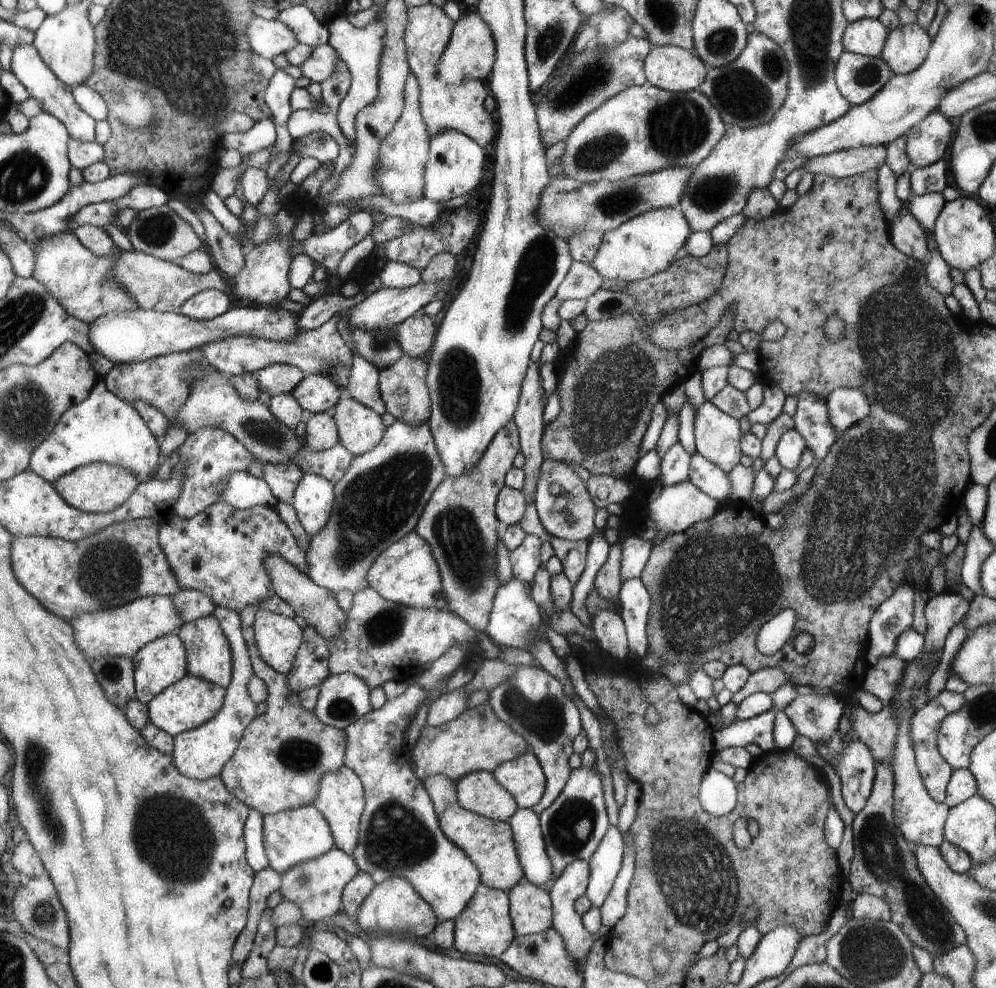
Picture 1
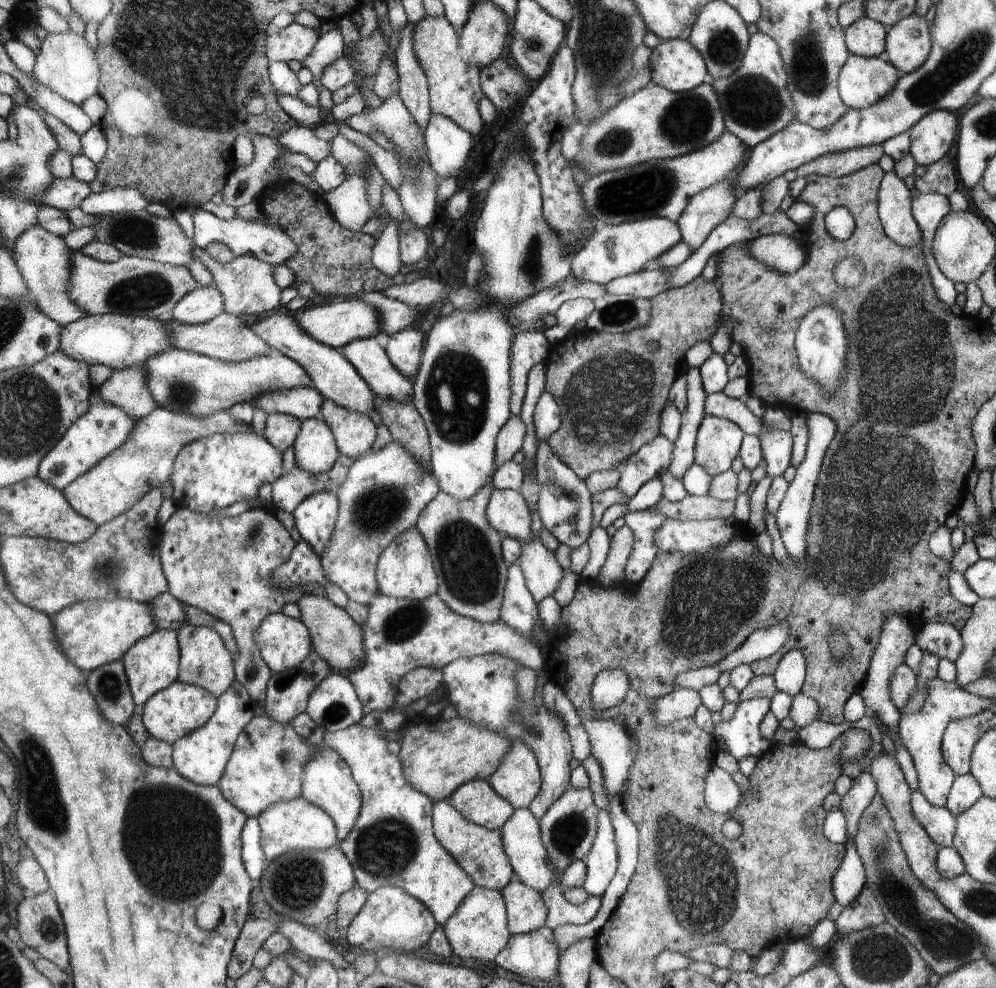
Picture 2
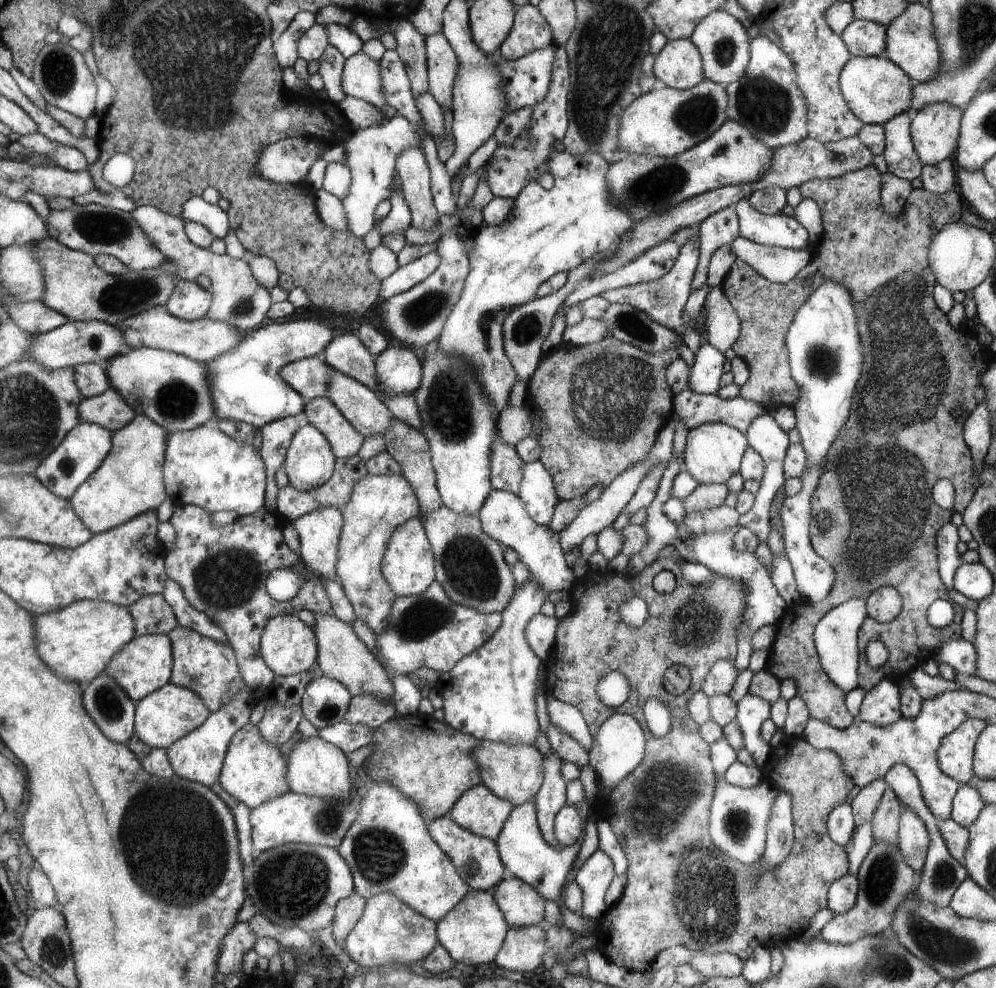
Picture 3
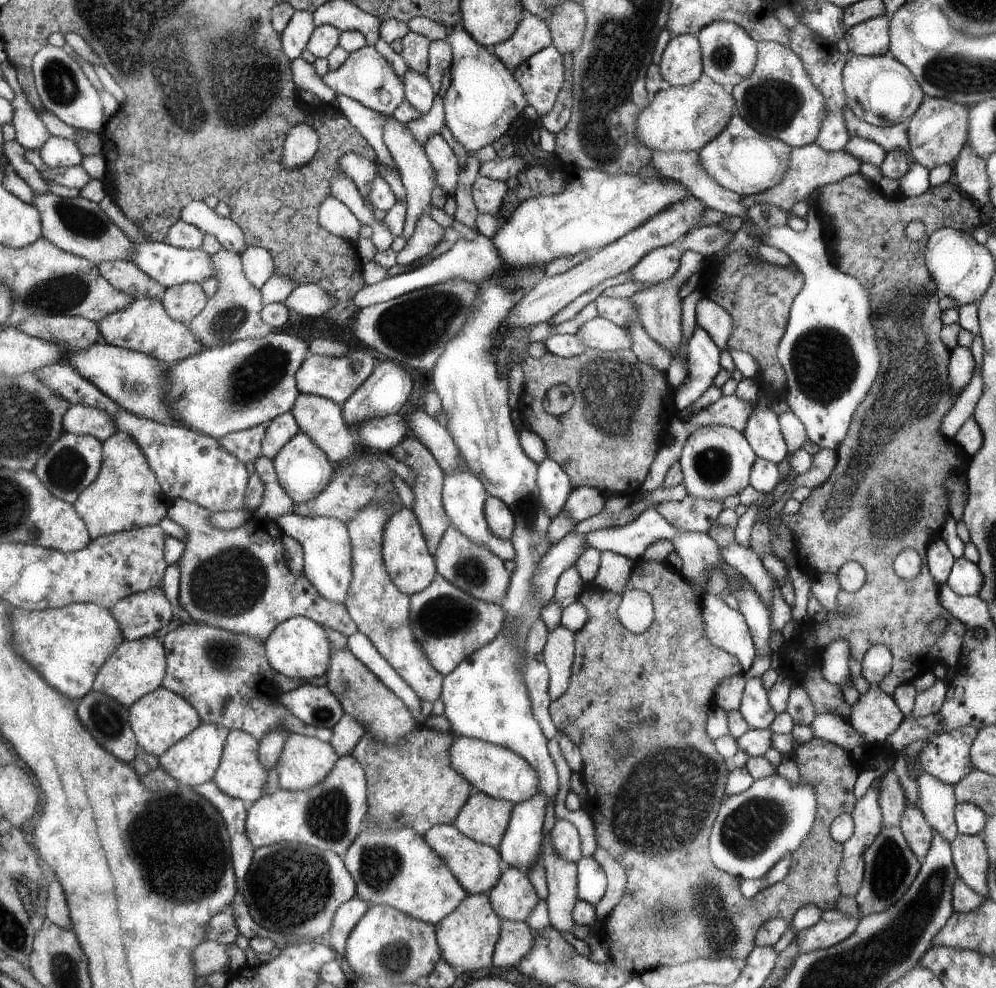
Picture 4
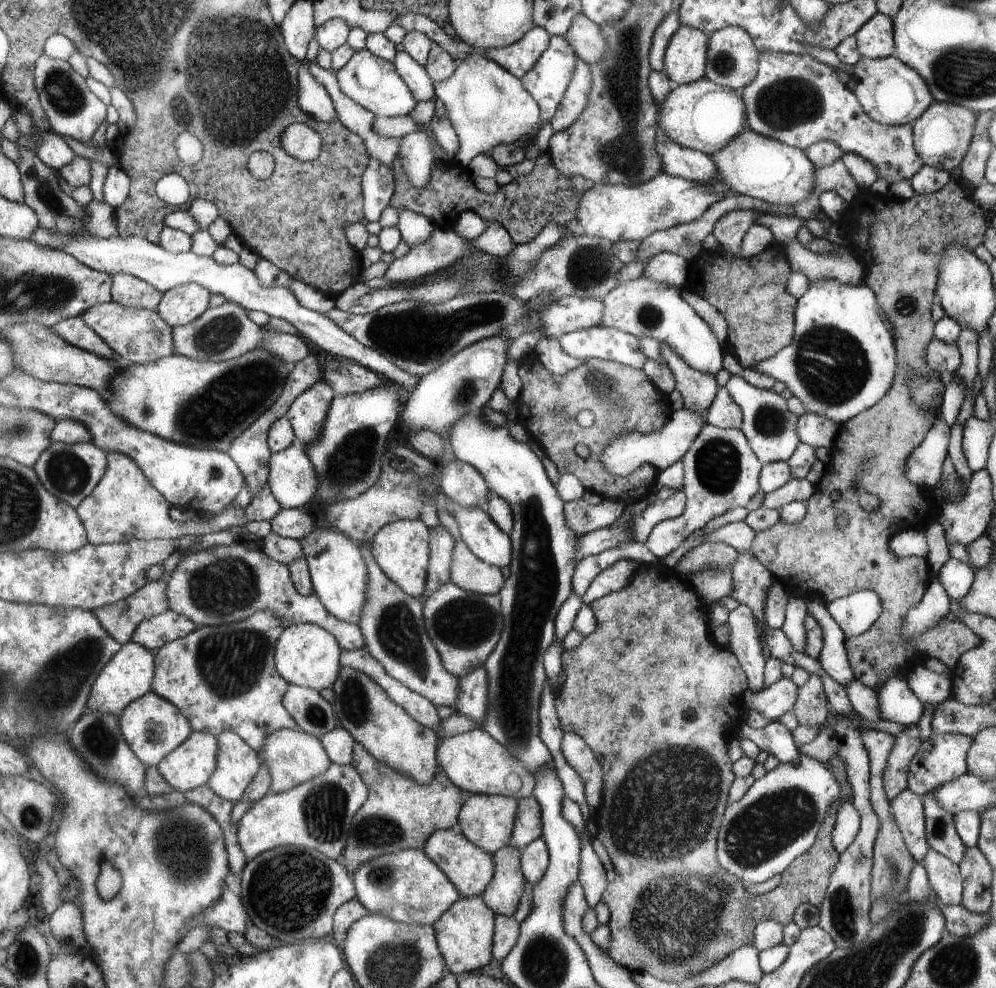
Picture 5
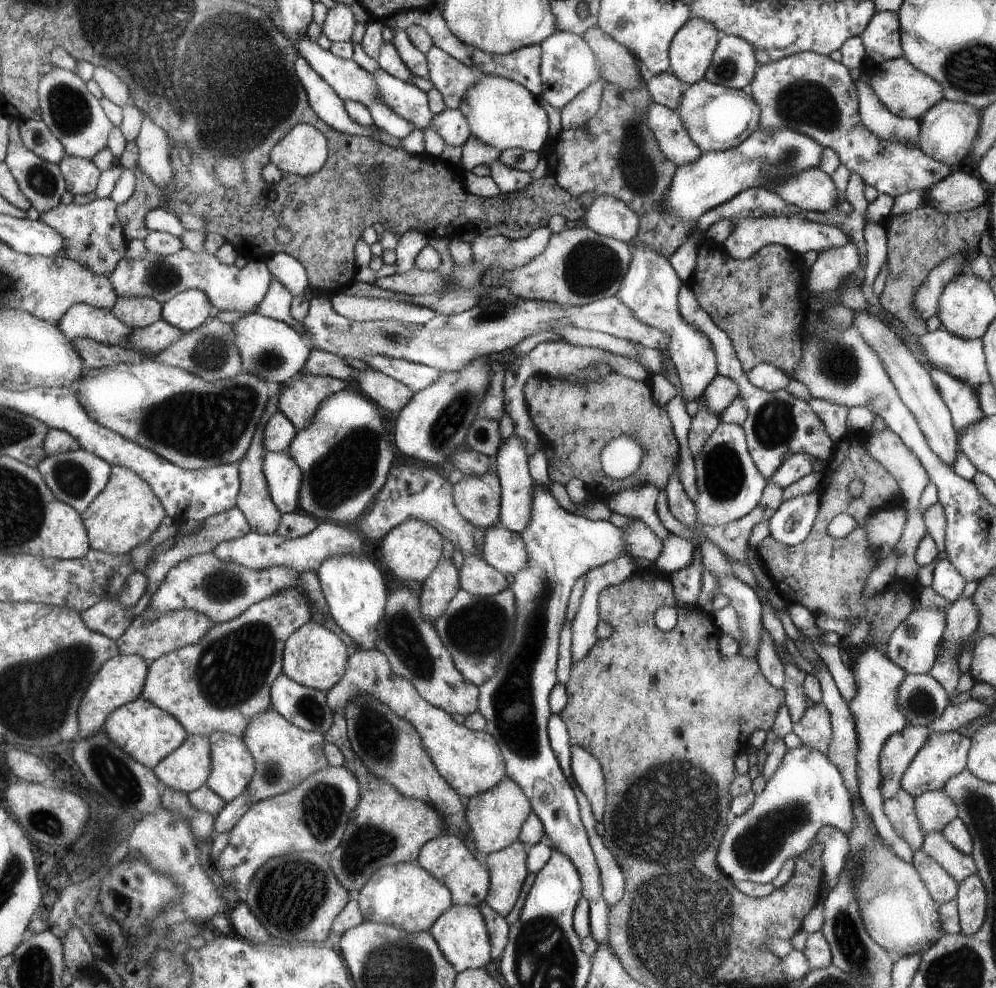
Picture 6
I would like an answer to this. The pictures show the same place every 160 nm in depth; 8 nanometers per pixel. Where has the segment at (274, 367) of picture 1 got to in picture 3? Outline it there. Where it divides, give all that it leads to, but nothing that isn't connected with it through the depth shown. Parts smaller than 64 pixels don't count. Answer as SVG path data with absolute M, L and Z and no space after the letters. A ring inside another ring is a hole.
M142 347L129 354L115 356L106 367L111 385L135 408L137 415L149 416L171 433L198 428L217 416L211 392L213 384L209 382L209 362L167 350ZM317 355L282 366L279 376L289 388L295 389L308 402L313 398L324 397L328 391L329 372L331 370L327 368L322 357Z

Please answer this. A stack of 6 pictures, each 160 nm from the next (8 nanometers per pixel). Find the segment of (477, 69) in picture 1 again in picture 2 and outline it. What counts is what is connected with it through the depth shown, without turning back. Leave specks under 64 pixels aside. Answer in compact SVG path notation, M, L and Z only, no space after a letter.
M491 1L474 2L468 20L464 27L459 29L458 48L461 52L461 62L467 61L468 65L477 68L492 63L497 57L503 55L509 30L508 16L496 4Z

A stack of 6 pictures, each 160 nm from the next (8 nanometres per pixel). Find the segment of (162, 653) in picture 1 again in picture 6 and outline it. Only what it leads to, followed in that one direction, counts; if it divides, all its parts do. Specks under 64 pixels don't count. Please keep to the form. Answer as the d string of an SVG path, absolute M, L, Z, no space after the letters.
M119 654L108 660L93 677L80 706L80 731L76 740L96 735L104 728L108 716L124 704L133 702L142 696L151 666L146 658L139 655Z

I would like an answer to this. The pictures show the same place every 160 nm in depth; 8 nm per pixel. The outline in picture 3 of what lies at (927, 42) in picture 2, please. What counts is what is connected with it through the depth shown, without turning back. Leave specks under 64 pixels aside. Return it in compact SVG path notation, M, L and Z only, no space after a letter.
M919 2L909 4L905 12L897 16L887 27L887 43L880 56L903 69L913 83L927 82L935 78L940 48L937 48L936 38L933 36L932 12L923 8Z

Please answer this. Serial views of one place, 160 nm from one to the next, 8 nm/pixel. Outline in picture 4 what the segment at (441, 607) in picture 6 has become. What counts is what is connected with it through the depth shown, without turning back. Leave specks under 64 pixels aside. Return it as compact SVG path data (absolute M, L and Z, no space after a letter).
M409 435L399 444L396 444L388 454L393 456L395 460L403 462L416 475L415 486L411 488L414 501L411 511L417 516L420 528L423 530L424 539L427 541L428 550L434 556L440 540L444 536L444 532L451 524L448 513L444 511L442 488L444 486L444 472L440 465L437 464L435 457L429 452L429 449L421 444L420 441Z

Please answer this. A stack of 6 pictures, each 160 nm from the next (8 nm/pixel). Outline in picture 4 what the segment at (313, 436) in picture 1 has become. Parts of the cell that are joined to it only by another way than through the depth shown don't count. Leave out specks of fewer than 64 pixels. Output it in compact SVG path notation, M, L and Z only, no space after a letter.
M297 432L292 436L280 451L271 459L275 469L277 480L288 493L294 503L304 503L315 499L331 480L335 472L335 465L328 459L328 456L319 448L305 433Z

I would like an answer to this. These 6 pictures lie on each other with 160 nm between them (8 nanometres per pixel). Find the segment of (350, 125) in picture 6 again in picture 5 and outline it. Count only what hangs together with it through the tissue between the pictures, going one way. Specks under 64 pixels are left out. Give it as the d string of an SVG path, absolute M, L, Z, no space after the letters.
M306 59L300 62L298 107L315 120L329 122L337 117L334 104L325 87L315 80L307 68Z

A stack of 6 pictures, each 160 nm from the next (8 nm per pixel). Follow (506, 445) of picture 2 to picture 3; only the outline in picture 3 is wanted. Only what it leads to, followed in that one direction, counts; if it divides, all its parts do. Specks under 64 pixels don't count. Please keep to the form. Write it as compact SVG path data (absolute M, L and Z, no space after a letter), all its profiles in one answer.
M525 407L505 408L497 417L496 435L501 444L516 446L532 432L532 424Z

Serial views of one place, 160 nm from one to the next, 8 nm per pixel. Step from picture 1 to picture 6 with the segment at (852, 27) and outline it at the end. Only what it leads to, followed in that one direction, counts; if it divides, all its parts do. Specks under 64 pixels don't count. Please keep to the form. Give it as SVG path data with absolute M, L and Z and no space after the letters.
M875 11L871 22L860 35L865 56L869 56L875 64L901 57L899 33L899 14L893 11Z

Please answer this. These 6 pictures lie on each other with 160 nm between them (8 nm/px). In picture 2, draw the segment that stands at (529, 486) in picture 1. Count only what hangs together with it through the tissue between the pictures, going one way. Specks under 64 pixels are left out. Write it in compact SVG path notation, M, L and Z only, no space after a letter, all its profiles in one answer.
M519 331L512 340L509 374L511 376L511 388L509 408L511 414L518 415L524 392L529 369L535 363L541 363L547 358L550 342L541 331Z

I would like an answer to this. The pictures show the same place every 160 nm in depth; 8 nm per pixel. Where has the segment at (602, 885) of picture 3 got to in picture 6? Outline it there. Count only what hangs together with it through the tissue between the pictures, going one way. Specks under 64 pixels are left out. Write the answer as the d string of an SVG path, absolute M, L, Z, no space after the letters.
M532 482L534 493L531 503L531 516L528 526L520 535L523 537L529 560L526 566L512 575L509 589L514 594L516 618L512 643L500 657L494 674L485 683L480 684L478 710L485 719L485 732L489 733L500 745L504 757L506 776L516 781L523 789L524 795L531 801L532 812L541 821L545 834L544 840L553 849L557 849L573 863L580 877L580 895L588 902L588 925L590 934L598 944L607 945L609 942L609 910L610 908L601 897L601 882L599 869L587 841L587 834L579 821L578 802L573 789L563 776L553 750L551 750L547 723L550 717L548 703L549 693L556 683L556 664L558 662L559 634L565 618L566 604L573 583L578 576L592 568L600 567L609 561L620 557L630 556L627 552L622 532L611 525L609 521L592 521L583 515L576 515L559 507L555 498L549 492L543 491Z

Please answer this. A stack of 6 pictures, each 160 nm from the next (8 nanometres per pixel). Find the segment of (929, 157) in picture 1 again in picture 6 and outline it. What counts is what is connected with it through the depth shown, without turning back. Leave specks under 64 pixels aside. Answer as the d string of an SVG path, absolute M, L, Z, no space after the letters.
M944 98L935 106L924 112L920 121L920 134L918 136L917 147L922 153L936 161L941 161L949 167L961 162L969 152L969 146L972 146L979 124L979 112L969 103L958 103L948 101Z

